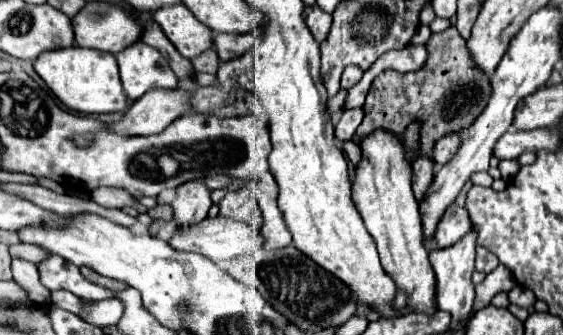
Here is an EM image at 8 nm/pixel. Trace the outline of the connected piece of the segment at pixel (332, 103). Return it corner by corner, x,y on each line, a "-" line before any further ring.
339,90
335,96
329,96
327,98
327,112
333,116
333,114
339,114
341,112
341,106
343,106
343,100
345,100
345,90

